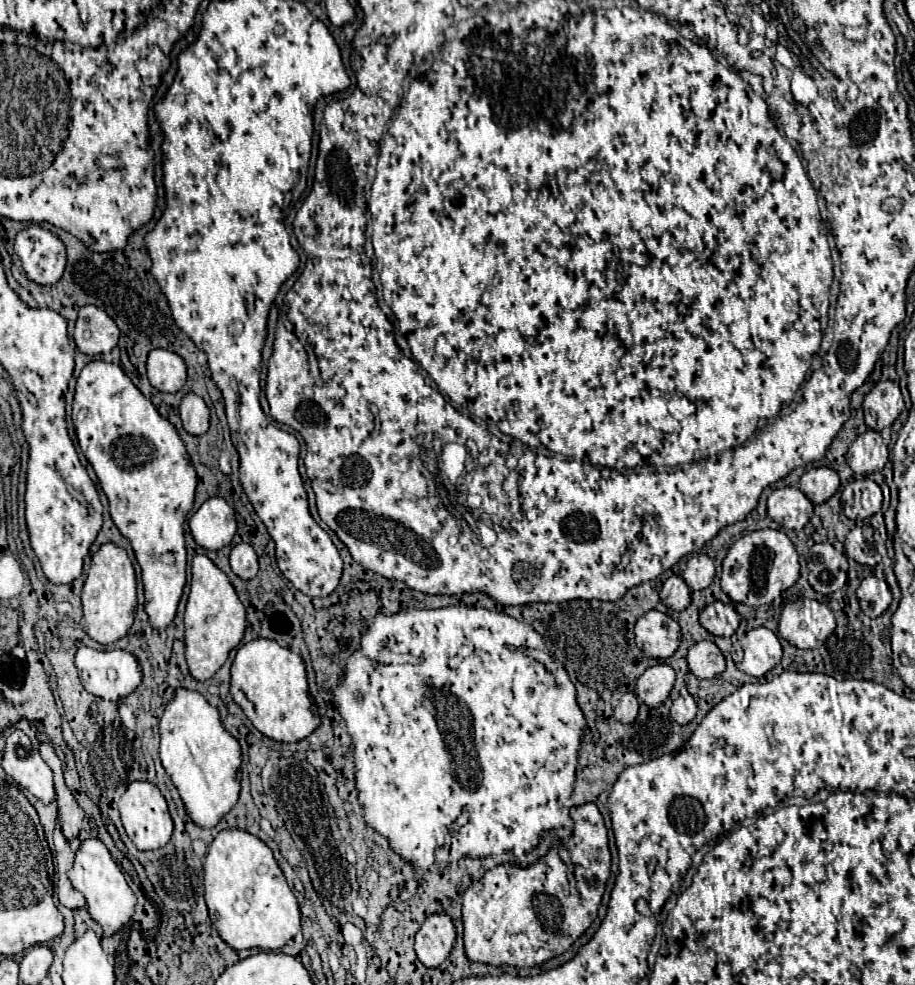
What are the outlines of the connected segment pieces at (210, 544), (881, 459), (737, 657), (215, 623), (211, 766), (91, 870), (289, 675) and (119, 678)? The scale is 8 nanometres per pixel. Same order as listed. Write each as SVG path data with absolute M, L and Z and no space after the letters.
M211 497L189 519L189 529L197 545L217 551L233 541L237 531L235 511L223 497Z
M869 429L863 435L859 435L849 447L847 463L855 473L869 475L873 471L881 471L887 463L887 457L889 457L889 451L881 435Z
M757 627L733 643L731 657L739 671L763 677L781 661L781 643L771 629Z
M195 555L191 567L191 591L185 609L185 657L191 675L199 681L213 677L227 661L231 649L241 643L245 625L247 613L229 577L207 555Z
M175 689L161 715L161 763L177 787L189 817L201 827L215 827L239 799L237 773L241 767L241 745L225 731L219 709L199 691Z
M91 837L81 843L79 851L75 853L75 863L73 863L69 877L73 881L73 887L85 895L87 909L89 909L91 917L103 927L105 937L113 935L117 929L121 929L131 919L133 907L135 907L135 895L133 895L131 887L127 885L119 865L115 863L115 859L111 857L109 849L105 847L105 843L101 839Z
M255 639L237 651L231 667L231 695L253 725L275 741L293 743L305 739L321 725L321 717L309 697L303 657L273 639Z
M81 647L75 655L75 665L79 669L79 677L83 687L107 701L119 701L127 695L131 695L143 681L143 671L139 659L123 649L111 649L111 651L97 651L89 647Z

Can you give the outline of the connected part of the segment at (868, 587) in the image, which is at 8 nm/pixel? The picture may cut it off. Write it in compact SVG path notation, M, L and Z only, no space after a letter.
M869 575L861 581L857 589L861 611L869 617L879 617L891 603L891 591L885 579L877 579L875 575Z

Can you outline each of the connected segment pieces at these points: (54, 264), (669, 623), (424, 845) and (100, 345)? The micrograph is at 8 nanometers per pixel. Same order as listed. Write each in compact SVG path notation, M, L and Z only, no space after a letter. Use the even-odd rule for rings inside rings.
M31 225L15 239L15 251L27 277L39 285L53 285L61 279L67 263L65 243L49 229Z
M649 611L637 619L635 625L635 641L637 647L655 659L667 659L675 653L681 639L679 623L673 621L667 613Z
M443 607L443 609L409 609L409 611L403 611L403 613L397 613L397 615L383 615L379 613L375 617L375 621L371 623L371 627L363 633L361 637L361 649L355 651L351 657L349 657L349 663L347 663L347 669L345 669L345 677L343 681L333 689L333 697L335 701L339 703L339 713L341 717L345 719L347 723L347 729L353 737L353 743L355 743L355 769L357 769L357 789L359 789L359 801L363 805L363 811L365 811L365 823L375 827L377 833L385 835L391 843L391 849L395 853L399 853L403 859L409 859L413 865L419 867L419 871L427 871L431 867L431 863L435 861L435 849L439 849L447 839L453 841L451 849L449 849L449 855L451 859L459 859L459 857L487 857L491 853L499 853L499 851L505 851L505 849L513 849L515 853L523 853L523 851L529 851L531 847L535 847L543 835L543 831L551 831L559 825L565 823L565 819L569 817L567 809L571 807L571 791L573 791L573 781L575 781L575 767L577 767L577 747L581 743L581 735L585 731L585 717L581 713L581 709L577 707L577 701L575 701L575 687L573 683L569 681L569 675L567 671L563 669L563 665L559 661L555 661L551 657L551 653L547 651L543 639L539 633L533 631L531 625L525 625L509 615L503 615L503 613L495 613L495 611L489 611L489 609L479 609L479 607ZM381 653L393 653L395 657L393 659L385 659L385 661L377 661ZM457 769L463 773L461 777L457 775Z
M85 305L79 309L73 339L79 351L87 355L103 355L117 347L119 329L101 307Z

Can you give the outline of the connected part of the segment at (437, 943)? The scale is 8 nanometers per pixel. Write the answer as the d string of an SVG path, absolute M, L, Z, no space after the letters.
M433 913L415 935L415 953L425 967L439 967L455 943L455 925L447 913Z

